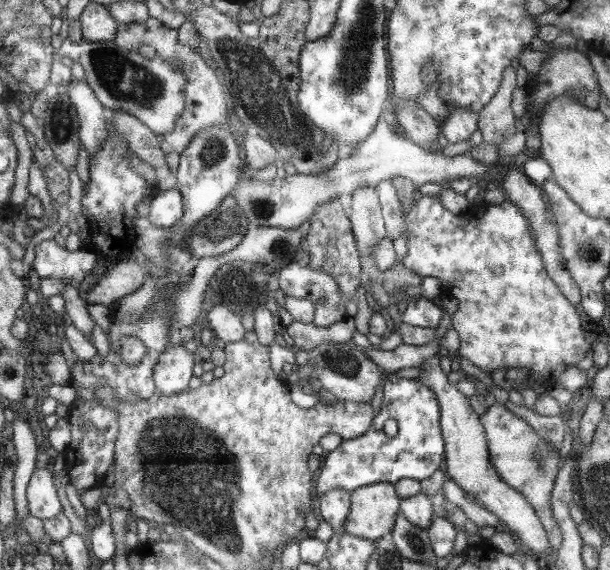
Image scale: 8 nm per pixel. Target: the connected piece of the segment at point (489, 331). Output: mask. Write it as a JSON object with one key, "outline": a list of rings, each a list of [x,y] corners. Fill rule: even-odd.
{"outline":[[[389,181],[380,182],[375,188],[385,220],[385,237],[394,241],[404,233],[408,235],[408,252],[402,260],[405,269],[422,277],[437,277],[442,293],[459,301],[450,328],[456,330],[460,337],[456,352],[460,359],[468,359],[490,373],[501,367],[526,368],[532,374],[541,375],[550,387],[557,384],[566,369],[578,366],[584,359],[590,343],[586,341],[580,317],[557,283],[546,275],[545,262],[534,245],[528,221],[516,204],[512,205],[505,199],[501,205],[487,204],[488,209],[482,217],[464,217],[447,211],[438,200],[438,194],[432,193],[416,200],[416,205],[404,215],[396,190],[391,188]]]}

